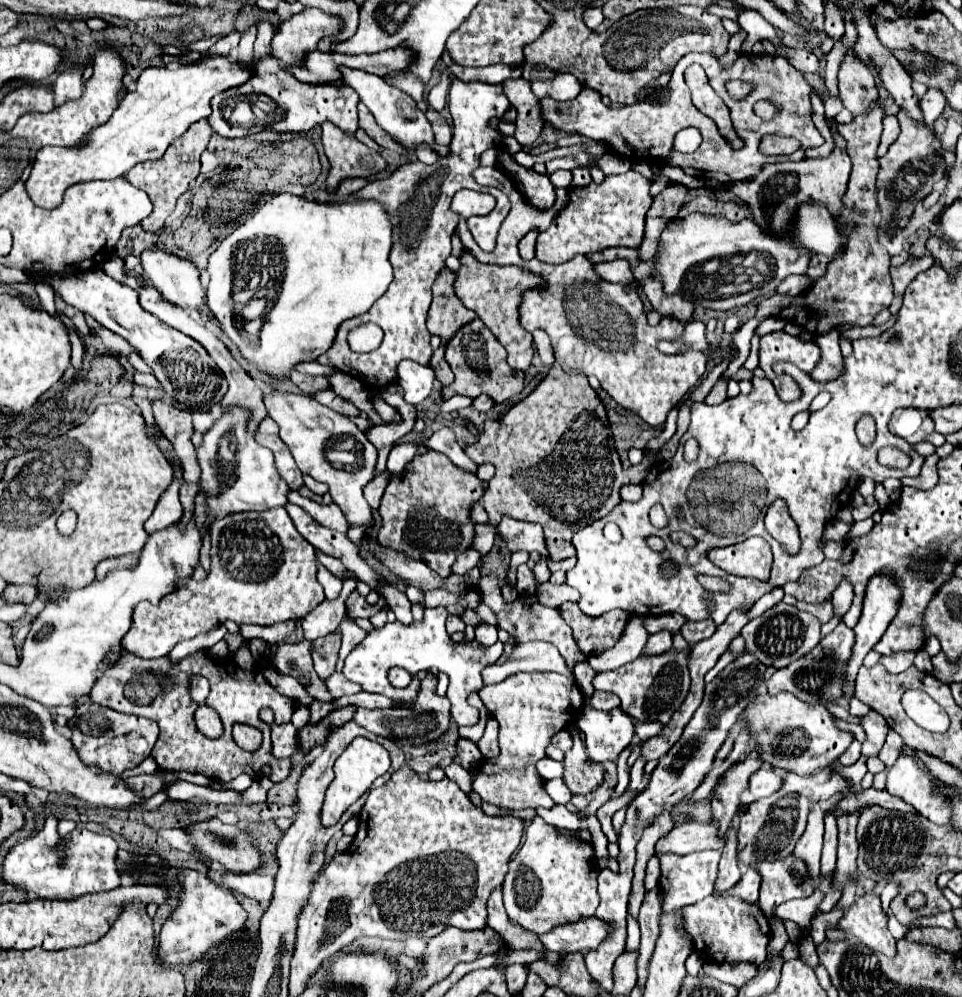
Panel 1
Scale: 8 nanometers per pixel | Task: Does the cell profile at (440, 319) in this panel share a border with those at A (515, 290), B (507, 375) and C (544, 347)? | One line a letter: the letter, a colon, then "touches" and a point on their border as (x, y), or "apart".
A: touches (460, 298)
B: touches (462, 326)
C: apart

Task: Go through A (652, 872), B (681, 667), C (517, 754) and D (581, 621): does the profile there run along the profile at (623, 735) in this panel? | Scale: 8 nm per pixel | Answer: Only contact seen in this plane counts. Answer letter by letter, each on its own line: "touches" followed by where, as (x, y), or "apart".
A: apart
B: touches (626, 713)
C: touches (578, 714)
D: apart

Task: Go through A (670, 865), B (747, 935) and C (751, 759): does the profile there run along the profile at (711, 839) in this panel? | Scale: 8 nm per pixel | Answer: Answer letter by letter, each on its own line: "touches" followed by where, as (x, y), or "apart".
A: touches (688, 852)
B: apart
C: touches (717, 830)

